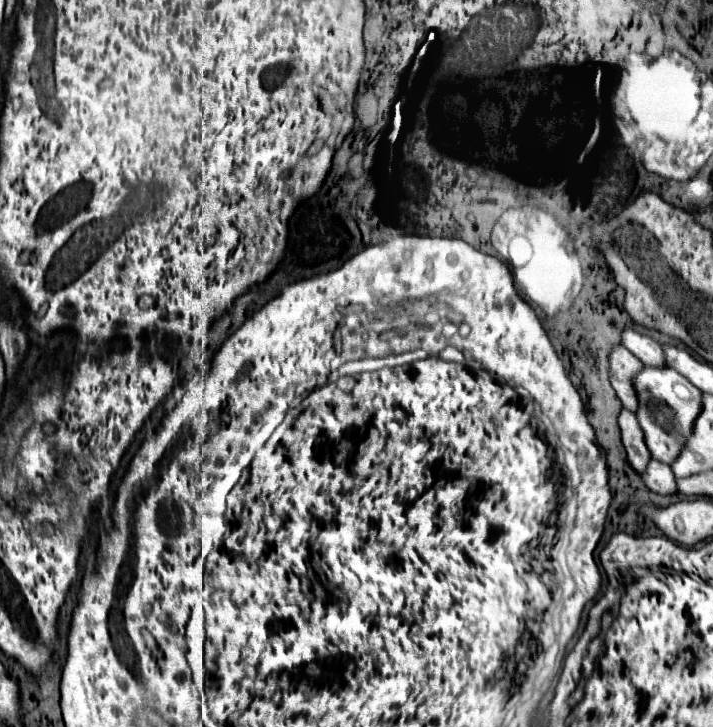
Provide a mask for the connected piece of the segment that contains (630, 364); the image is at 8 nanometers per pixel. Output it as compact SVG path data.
M615 346L609 356L609 364L611 364L609 368L611 386L615 388L619 400L631 412L637 412L639 402L637 402L633 382L635 382L635 376L643 370L641 360L637 360L637 356L633 356L625 346Z

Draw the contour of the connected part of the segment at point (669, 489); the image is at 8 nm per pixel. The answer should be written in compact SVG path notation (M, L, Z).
M657 460L649 462L649 468L645 470L645 474L641 476L643 482L647 484L649 490L663 494L663 496L671 496L677 494L677 478L673 474L673 470L667 464L661 464Z

